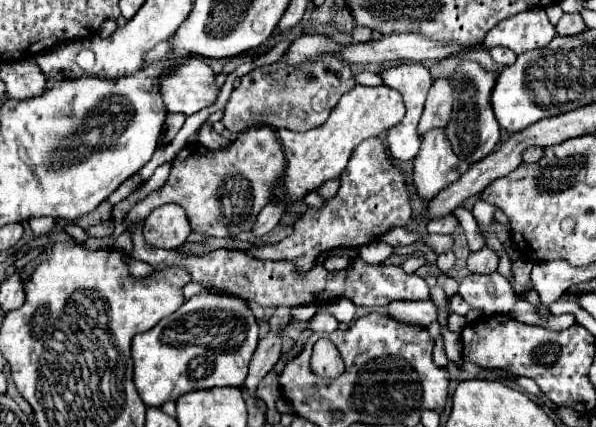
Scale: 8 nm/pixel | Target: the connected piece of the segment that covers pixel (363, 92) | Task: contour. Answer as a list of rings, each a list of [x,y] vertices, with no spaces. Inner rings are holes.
[[[354,85],[350,91],[346,91],[336,107],[332,109],[330,117],[324,125],[314,127],[304,133],[288,131],[288,129],[276,129],[278,139],[282,143],[284,155],[286,155],[286,177],[284,187],[286,193],[284,199],[304,197],[308,191],[316,191],[320,183],[328,179],[340,177],[340,173],[346,169],[346,163],[352,155],[352,151],[368,137],[376,137],[392,129],[400,119],[404,117],[404,101],[402,95],[392,87],[364,87]]]

